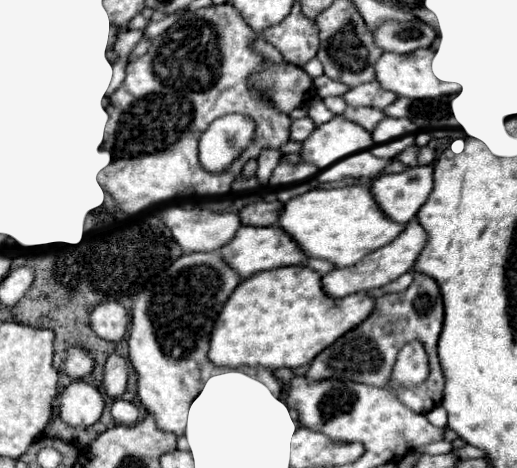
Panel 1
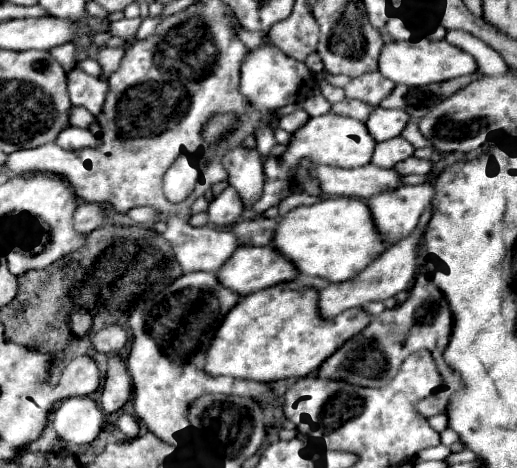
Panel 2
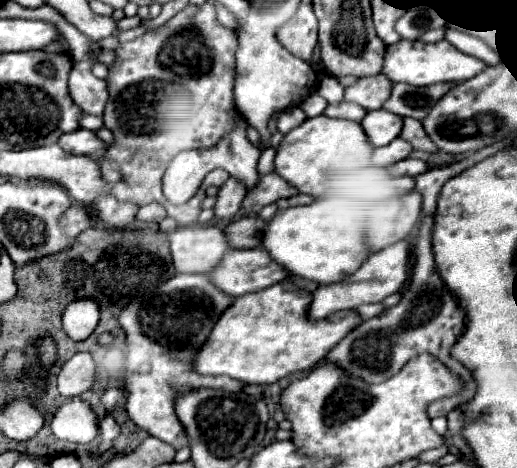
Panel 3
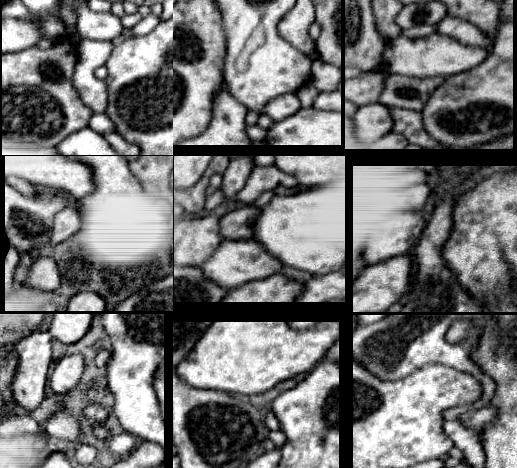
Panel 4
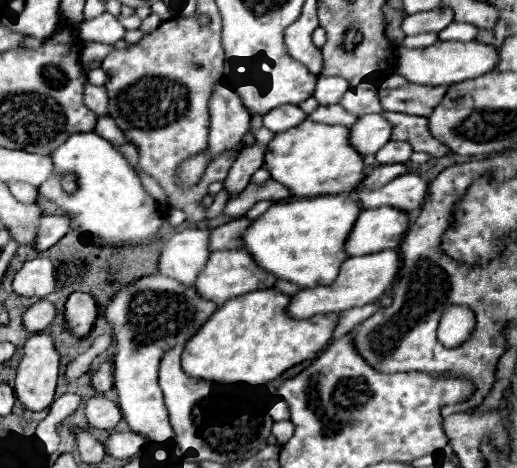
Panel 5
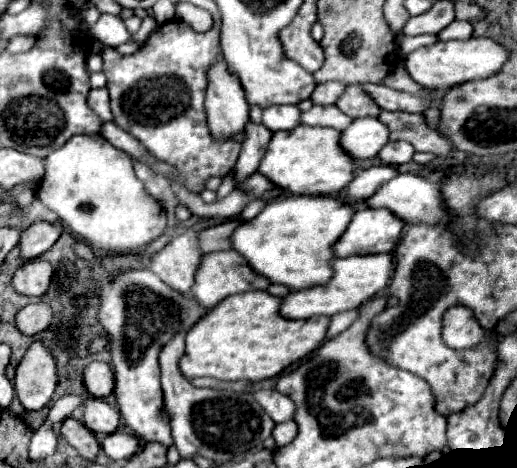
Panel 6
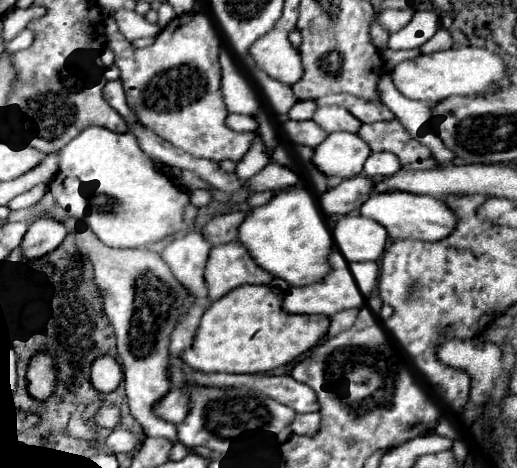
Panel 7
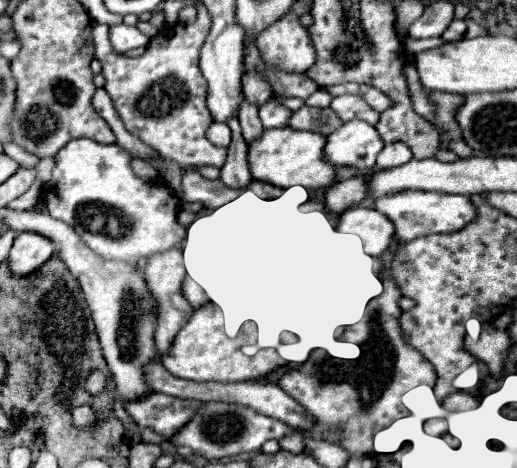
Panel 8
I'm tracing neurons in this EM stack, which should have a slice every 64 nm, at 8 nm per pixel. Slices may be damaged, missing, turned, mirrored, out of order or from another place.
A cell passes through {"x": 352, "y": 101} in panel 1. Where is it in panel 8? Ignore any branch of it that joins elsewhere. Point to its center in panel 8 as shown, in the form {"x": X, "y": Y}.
{"x": 349, "y": 108}

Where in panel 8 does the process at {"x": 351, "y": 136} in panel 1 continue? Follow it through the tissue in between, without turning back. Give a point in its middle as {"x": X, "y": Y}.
{"x": 288, "y": 159}

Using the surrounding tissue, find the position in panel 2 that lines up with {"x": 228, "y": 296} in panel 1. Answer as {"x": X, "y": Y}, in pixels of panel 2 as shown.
{"x": 232, "y": 313}

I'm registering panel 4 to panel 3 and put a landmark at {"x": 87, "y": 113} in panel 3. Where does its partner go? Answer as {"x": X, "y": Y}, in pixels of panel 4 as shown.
{"x": 88, "y": 112}

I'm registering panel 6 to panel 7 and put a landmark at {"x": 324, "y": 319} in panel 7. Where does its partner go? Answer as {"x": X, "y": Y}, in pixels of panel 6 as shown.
{"x": 316, "y": 325}

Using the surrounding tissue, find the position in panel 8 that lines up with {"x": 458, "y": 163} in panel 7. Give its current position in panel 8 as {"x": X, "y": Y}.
{"x": 469, "y": 155}

